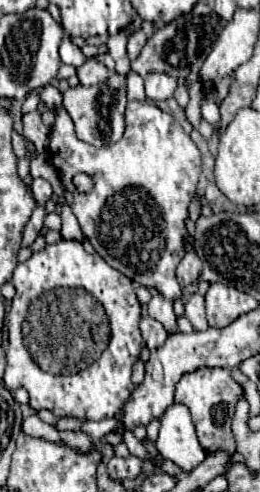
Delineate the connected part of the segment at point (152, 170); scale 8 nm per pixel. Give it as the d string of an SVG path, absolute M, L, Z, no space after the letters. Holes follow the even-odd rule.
M144 100L144 102L128 102L124 136L122 136L116 144L96 148L96 146L92 146L92 144L86 144L86 142L78 140L78 138L76 138L76 132L74 132L74 124L72 124L68 112L66 112L64 108L56 108L56 122L54 122L52 134L50 134L50 162L52 162L52 166L58 170L58 174L62 176L62 182L64 182L64 184L68 186L68 190L72 192L72 196L74 196L72 212L74 212L74 216L78 218L84 236L90 240L90 244L96 248L96 252L98 252L112 268L116 268L118 272L122 272L122 274L128 276L130 280L134 280L134 282L138 282L138 284L142 284L142 286L154 286L164 298L168 298L168 300L172 300L172 302L178 300L178 298L182 296L182 286L178 284L174 272L176 272L178 262L180 262L182 256L184 256L184 234L186 234L186 224L184 224L184 220L188 218L188 204L190 204L190 200L196 196L196 184L198 184L198 178L200 178L200 172L202 172L202 168L200 168L200 150L198 150L196 144L190 140L190 136L180 128L180 124L178 124L170 114L162 112L158 106L154 106L154 104L148 102L148 100ZM80 172L84 172L84 174L88 174L88 176L92 178L94 186L92 186L90 192L78 192L76 186L72 184L72 178L74 178L76 174L80 174Z

